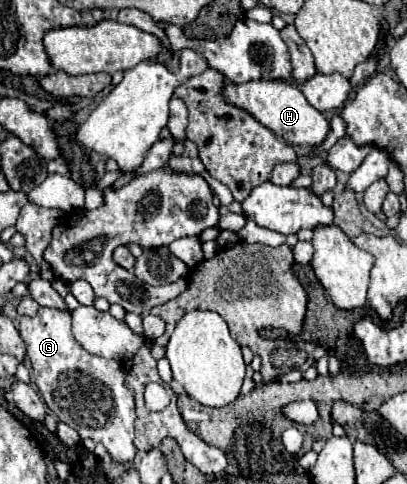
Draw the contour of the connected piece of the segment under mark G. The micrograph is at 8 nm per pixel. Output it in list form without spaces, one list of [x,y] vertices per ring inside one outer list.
[[[40,307],[34,317],[22,317],[20,335],[26,343],[26,357],[32,365],[32,381],[38,385],[50,411],[74,427],[80,437],[102,443],[114,463],[130,465],[134,447],[134,395],[124,385],[124,373],[116,359],[84,351],[70,331],[70,313]]]

